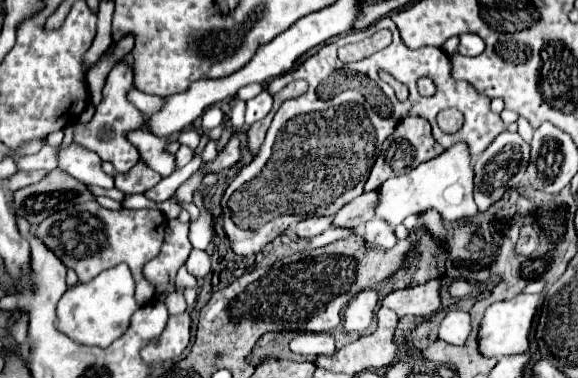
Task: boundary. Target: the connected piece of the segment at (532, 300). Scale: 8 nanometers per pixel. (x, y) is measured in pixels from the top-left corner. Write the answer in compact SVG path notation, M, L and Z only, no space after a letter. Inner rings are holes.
M517 294L515 298L509 300L501 300L491 304L485 314L483 320L479 324L479 352L483 356L493 356L493 358L501 358L501 356L511 356L511 354L523 354L529 348L529 330L531 330L531 322L535 316L535 310L539 306L541 296L539 294Z

